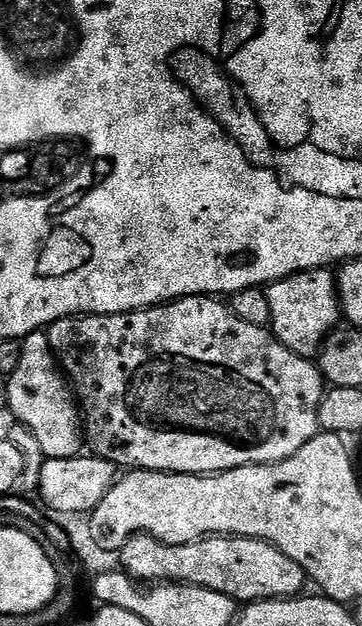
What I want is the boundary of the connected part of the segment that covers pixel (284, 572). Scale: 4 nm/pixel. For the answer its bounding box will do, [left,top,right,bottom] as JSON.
[117,534,309,604]

